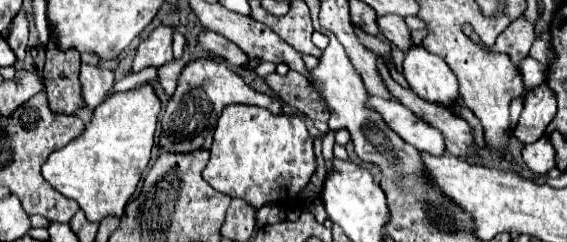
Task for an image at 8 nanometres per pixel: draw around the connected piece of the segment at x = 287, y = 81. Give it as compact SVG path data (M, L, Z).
M290 70L286 76L278 76L278 74L270 74L264 78L264 82L270 86L270 90L288 106L292 106L294 110L302 112L304 116L308 116L310 120L320 120L320 122L328 122L328 110L326 106L320 102L318 94L310 88L308 80L296 72Z

